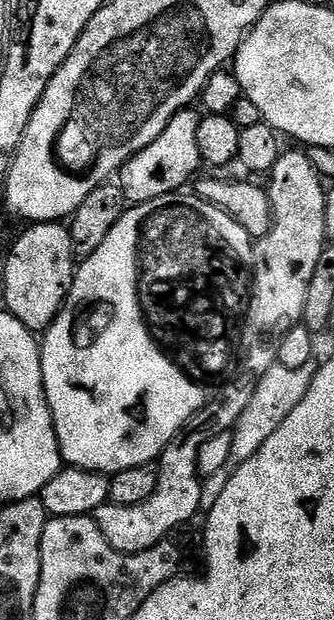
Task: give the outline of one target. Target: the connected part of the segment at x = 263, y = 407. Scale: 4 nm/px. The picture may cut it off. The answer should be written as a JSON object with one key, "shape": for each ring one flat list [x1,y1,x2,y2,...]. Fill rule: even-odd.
{"shape":[[311,361,302,365,301,368,284,368,275,364,272,368,268,368,268,372,264,372,259,377,256,392,252,392,252,400,248,400,248,408,244,408,240,420,234,425,232,452,228,455,228,464,224,464,224,468,220,468,220,472,216,472,216,476,207,478,202,483,200,504,203,511,209,512,216,504,216,500,220,500,220,492,224,492,224,484,228,484,228,480,234,475,235,468,247,462,252,456,256,456,260,444,264,444,264,440,268,440,268,436,272,436,272,432,276,432,276,428,280,428,280,424,284,424,284,420,288,420,288,416,296,408,296,404,300,404,300,400,304,400,315,373,316,366]]}

